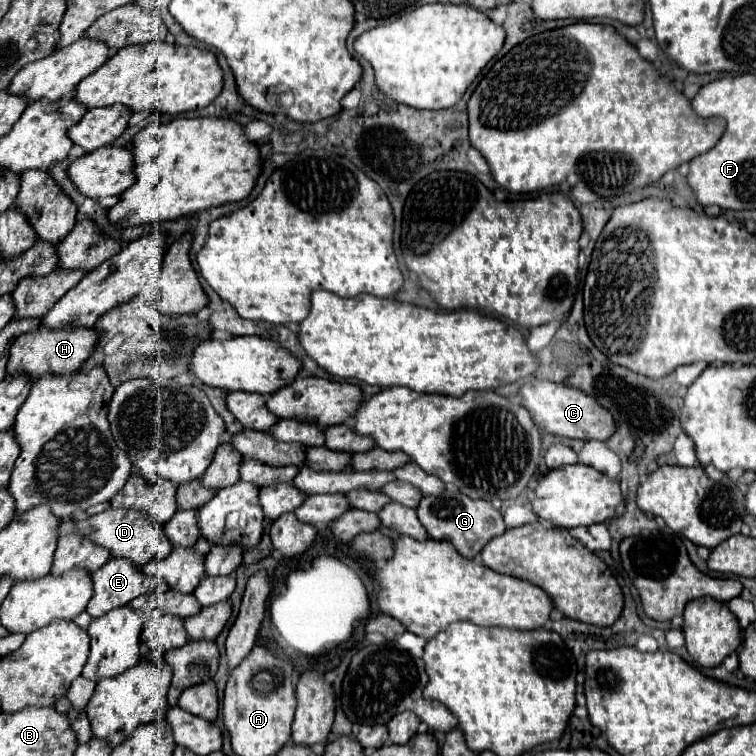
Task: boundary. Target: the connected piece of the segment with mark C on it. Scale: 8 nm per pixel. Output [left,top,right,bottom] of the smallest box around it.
[522,379,616,441]

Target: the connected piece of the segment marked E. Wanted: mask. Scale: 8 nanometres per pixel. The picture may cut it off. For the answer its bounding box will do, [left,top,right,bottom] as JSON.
[86,557,158,617]

